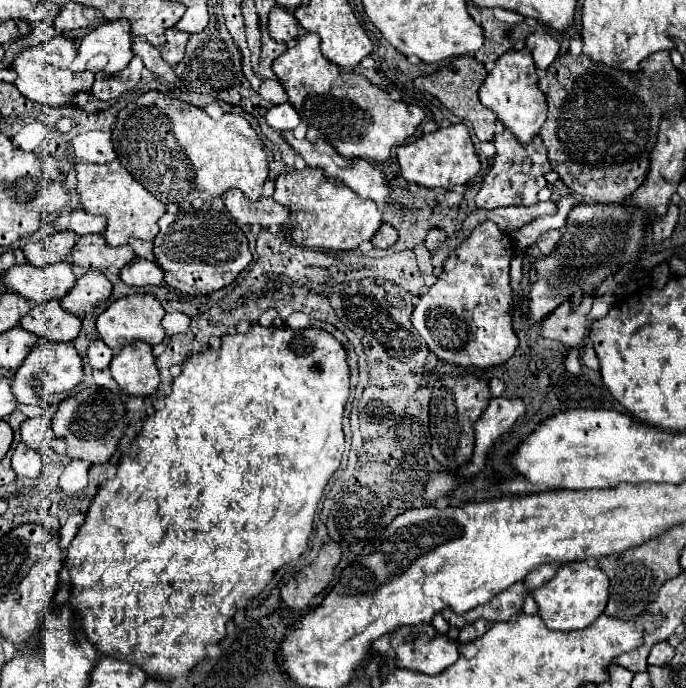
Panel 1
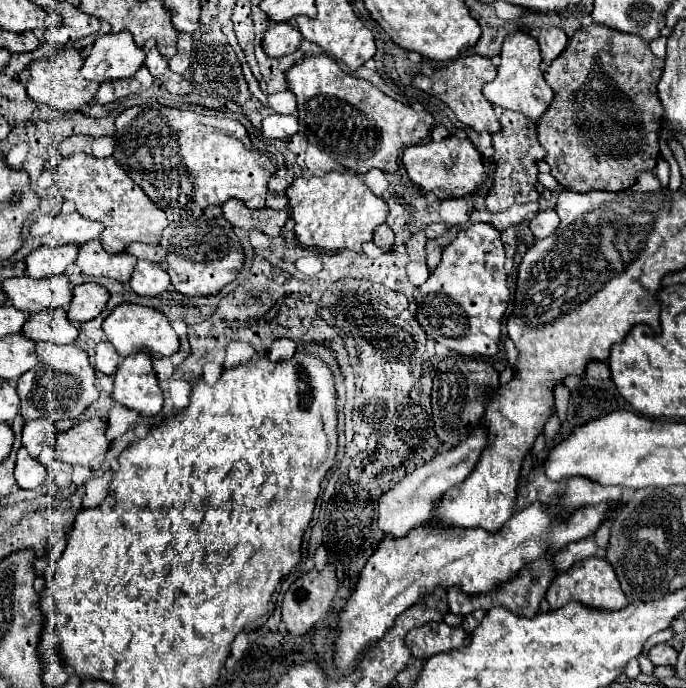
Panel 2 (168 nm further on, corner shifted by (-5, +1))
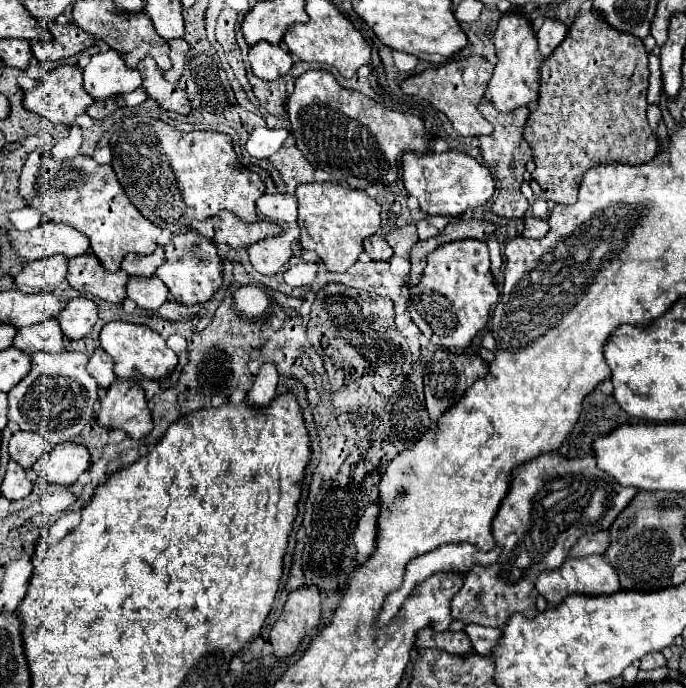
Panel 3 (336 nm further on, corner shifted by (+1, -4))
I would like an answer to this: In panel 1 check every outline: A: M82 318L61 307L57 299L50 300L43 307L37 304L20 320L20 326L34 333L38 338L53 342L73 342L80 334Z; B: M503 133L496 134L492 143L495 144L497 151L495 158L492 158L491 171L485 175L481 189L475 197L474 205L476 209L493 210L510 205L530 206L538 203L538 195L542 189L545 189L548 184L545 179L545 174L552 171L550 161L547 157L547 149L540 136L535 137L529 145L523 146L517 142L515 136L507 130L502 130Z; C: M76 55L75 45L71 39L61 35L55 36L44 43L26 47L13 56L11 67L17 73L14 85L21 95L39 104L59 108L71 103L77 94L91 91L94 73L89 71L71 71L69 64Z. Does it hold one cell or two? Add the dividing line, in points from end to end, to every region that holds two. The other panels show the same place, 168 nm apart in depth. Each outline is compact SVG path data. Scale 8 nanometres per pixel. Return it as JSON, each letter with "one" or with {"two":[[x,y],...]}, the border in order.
{"A":"one","B":"one","C":"one"}

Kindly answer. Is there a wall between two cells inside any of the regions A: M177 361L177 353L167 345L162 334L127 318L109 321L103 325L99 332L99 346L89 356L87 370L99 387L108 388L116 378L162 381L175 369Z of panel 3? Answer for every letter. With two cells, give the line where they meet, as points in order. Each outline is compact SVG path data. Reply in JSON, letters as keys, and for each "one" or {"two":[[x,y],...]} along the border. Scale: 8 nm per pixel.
{"A":{"two":[[99,345],[113,361],[112,370],[117,377]]}}

